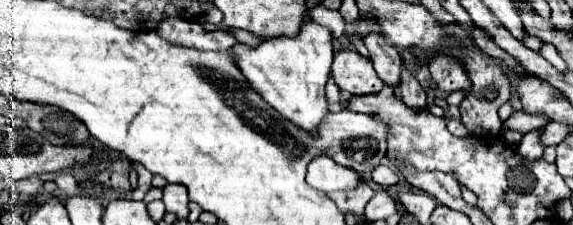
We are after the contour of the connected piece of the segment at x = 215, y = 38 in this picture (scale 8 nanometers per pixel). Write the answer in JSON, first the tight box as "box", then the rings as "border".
{"box":[157,17,237,51],"border":[[[169,17],[159,21],[157,35],[173,45],[197,49],[197,51],[229,51],[237,39],[221,29],[207,31],[197,21],[187,21],[181,17]]]}

